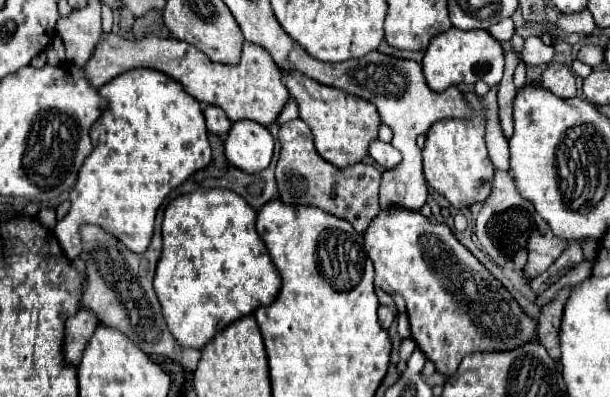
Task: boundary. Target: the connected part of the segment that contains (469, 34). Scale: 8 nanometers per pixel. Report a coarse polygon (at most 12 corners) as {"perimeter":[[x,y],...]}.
{"perimeter":[[450,27],[422,69],[432,91],[498,85],[504,51],[488,31]]}

